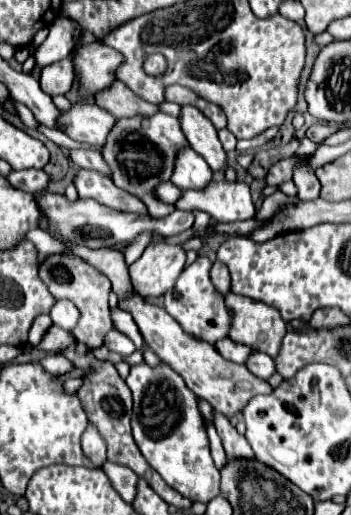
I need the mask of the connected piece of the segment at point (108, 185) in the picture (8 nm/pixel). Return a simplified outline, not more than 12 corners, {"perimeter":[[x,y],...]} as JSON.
{"perimeter":[[80,169],[78,195],[116,211],[148,215],[140,199],[98,171]]}

